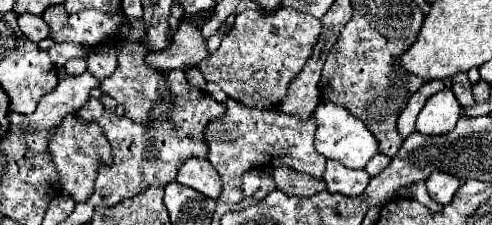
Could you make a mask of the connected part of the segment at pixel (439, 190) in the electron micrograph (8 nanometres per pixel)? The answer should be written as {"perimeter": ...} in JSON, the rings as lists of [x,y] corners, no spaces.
{"perimeter":[[[433,172],[427,180],[427,190],[429,190],[429,196],[437,202],[437,204],[449,204],[453,200],[453,194],[457,192],[459,188],[459,180],[455,176],[449,176],[445,172]]]}

